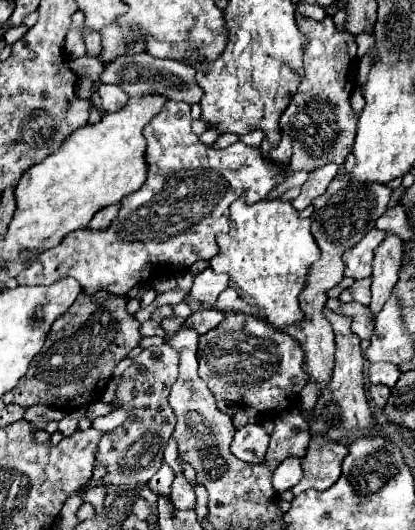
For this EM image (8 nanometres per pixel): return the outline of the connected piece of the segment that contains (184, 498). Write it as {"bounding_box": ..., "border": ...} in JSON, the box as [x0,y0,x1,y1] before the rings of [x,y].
{"bounding_box":[172,474,196,510],"border":[[[180,474],[172,482],[172,504],[176,510],[194,510],[196,508],[196,494],[194,488],[186,482],[186,478]]]}

